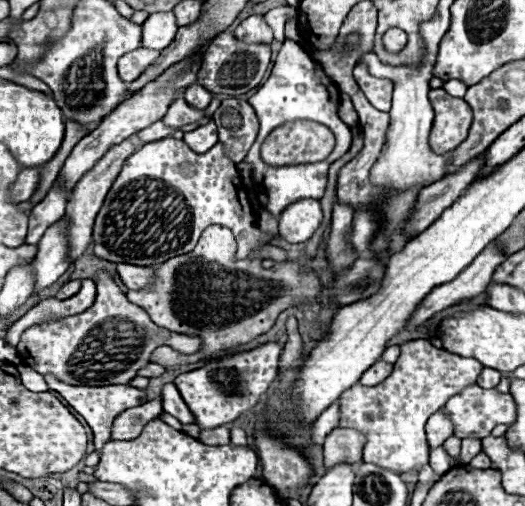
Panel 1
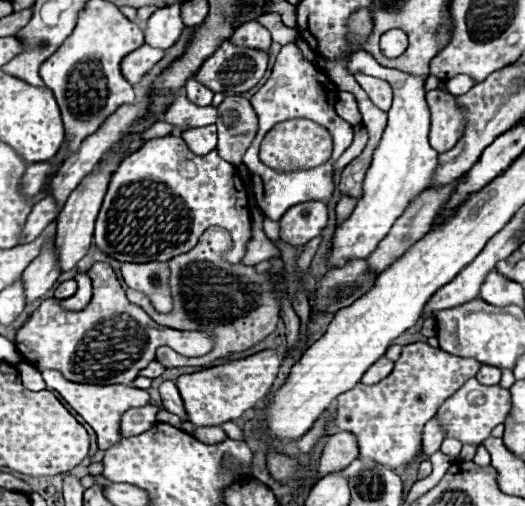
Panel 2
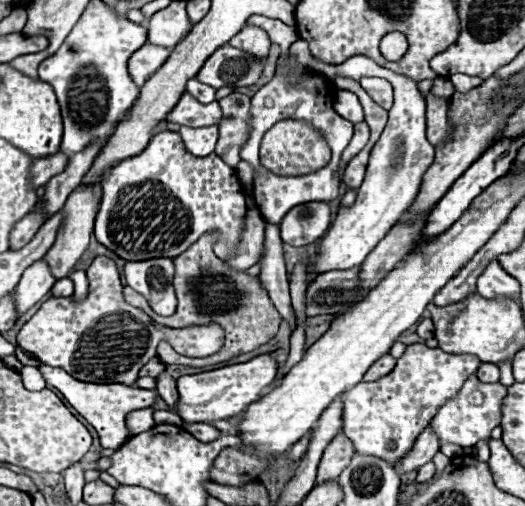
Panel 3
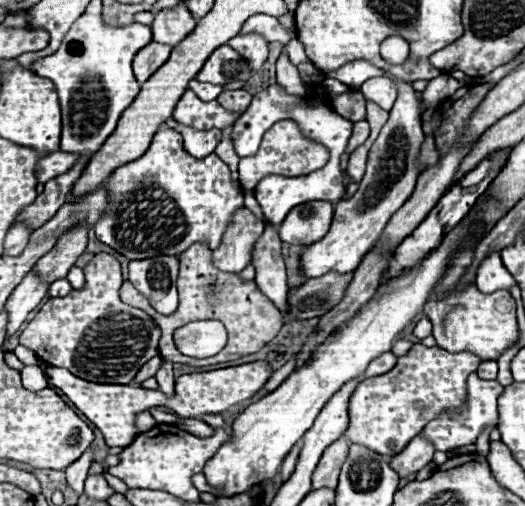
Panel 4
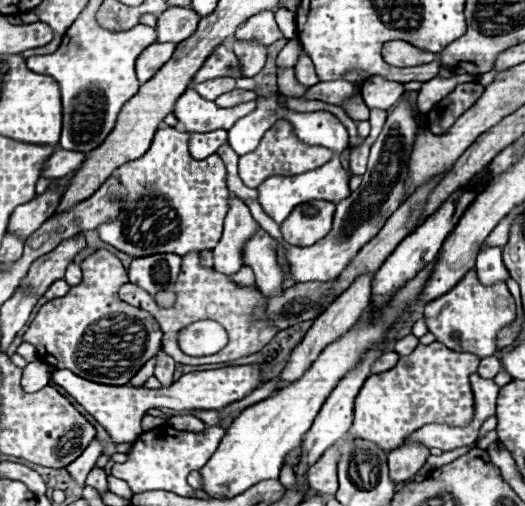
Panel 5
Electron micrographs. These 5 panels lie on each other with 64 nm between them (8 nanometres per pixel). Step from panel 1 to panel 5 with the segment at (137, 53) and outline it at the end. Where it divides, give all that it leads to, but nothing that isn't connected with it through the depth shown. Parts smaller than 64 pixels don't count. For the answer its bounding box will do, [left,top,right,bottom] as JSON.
[136,42,176,84]

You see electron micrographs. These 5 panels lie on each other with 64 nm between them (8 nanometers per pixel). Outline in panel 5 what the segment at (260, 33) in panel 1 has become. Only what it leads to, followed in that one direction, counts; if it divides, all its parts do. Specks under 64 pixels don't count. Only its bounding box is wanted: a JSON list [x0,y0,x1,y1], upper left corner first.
[232,42,266,78]

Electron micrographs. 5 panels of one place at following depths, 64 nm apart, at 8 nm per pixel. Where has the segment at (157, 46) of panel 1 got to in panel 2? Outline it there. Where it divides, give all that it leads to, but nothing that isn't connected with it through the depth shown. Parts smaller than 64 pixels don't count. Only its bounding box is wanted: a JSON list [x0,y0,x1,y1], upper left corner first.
[146,2,186,50]

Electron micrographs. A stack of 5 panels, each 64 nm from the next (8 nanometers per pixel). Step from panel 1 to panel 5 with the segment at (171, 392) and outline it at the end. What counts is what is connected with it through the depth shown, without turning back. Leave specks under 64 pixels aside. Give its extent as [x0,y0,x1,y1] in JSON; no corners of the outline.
[154,350,174,386]

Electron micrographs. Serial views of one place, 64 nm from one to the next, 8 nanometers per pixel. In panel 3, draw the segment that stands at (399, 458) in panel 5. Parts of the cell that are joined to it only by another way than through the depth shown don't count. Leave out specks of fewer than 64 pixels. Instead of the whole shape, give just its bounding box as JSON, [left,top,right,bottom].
[394,426,440,472]

